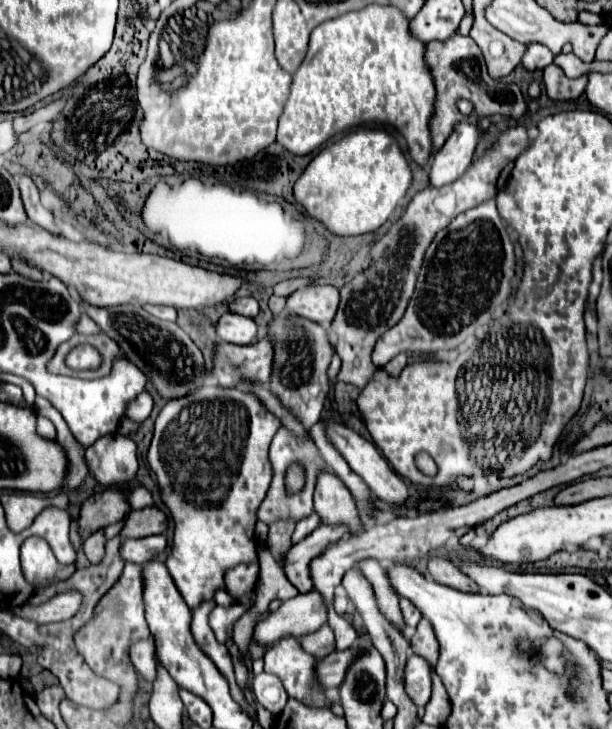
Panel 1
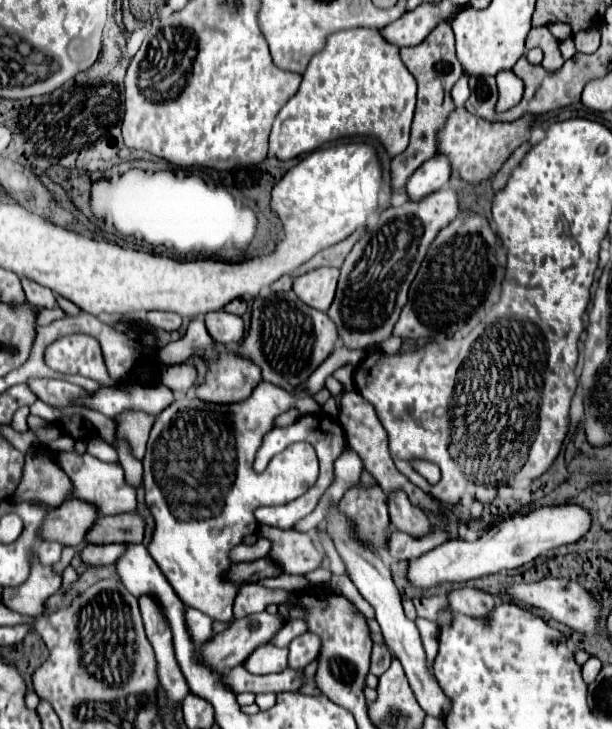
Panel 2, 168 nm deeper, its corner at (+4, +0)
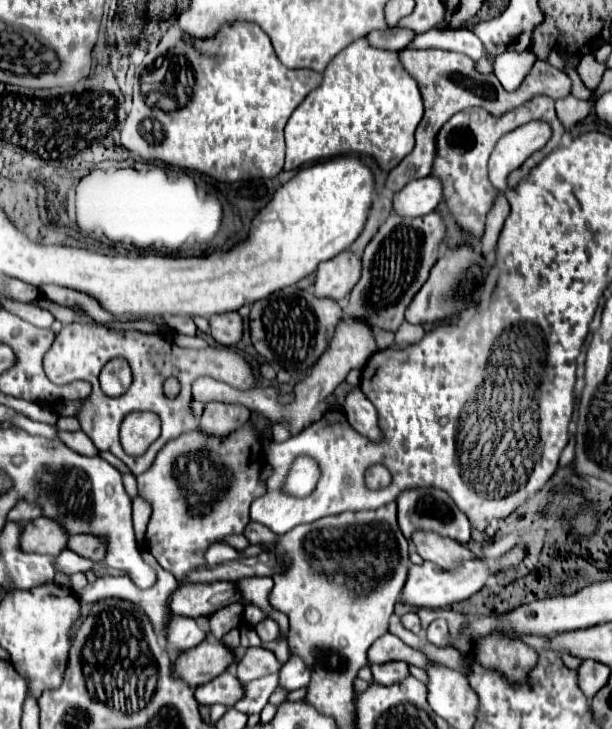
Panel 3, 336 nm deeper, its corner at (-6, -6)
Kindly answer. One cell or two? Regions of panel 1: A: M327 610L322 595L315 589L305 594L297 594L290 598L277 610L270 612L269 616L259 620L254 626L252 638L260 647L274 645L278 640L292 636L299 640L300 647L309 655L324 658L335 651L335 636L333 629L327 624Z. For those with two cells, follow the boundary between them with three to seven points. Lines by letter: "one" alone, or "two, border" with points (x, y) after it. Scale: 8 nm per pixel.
A: two, border (326, 623), (315, 631), (302, 635), (297, 639)

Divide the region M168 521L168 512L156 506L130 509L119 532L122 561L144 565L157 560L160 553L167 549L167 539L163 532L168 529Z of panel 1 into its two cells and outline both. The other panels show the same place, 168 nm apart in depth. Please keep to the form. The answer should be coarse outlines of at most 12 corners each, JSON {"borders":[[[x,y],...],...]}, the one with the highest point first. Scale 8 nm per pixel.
{"borders":[[[156,506],[130,509],[123,519],[124,541],[163,534],[168,512]],[[163,534],[122,541],[124,563],[146,564],[167,548]]]}

